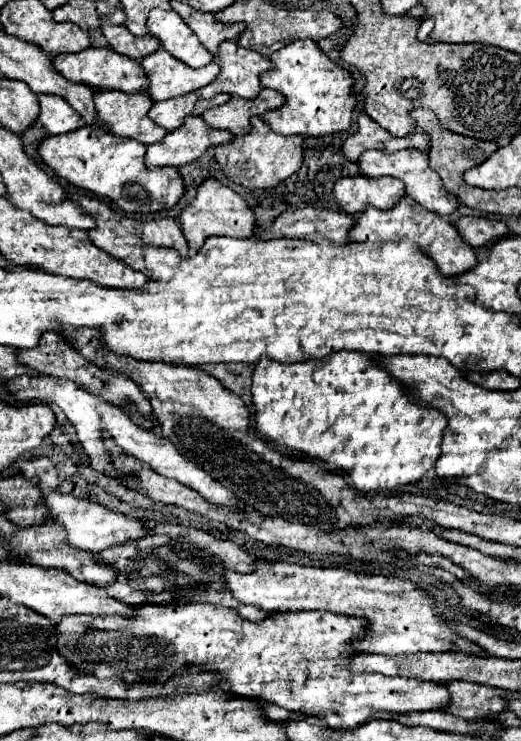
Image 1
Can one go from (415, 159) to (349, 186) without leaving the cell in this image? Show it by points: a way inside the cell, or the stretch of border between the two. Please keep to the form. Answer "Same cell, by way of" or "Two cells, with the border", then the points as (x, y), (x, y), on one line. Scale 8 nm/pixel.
Two cells, with the border (359, 174), (371, 178), (381, 176), (395, 177), (396, 179), (399, 179), (400, 181), (402, 181), (402, 183), (404, 183), (405, 194)

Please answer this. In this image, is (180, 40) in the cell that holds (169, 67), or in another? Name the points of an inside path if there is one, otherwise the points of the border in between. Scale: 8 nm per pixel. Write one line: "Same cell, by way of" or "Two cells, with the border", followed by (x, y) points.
Two cells, with the border (161, 48), (164, 48), (172, 57), (183, 61), (186, 65), (193, 68), (205, 67), (208, 63), (215, 60)

